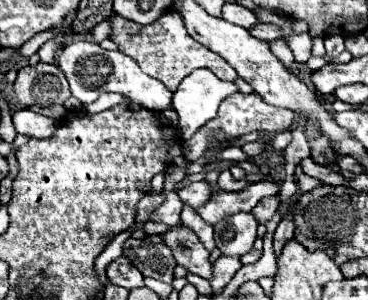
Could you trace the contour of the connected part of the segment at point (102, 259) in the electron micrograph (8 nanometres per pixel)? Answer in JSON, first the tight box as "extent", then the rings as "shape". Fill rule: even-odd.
{"extent":[95,232,131,284],"shape":[[[121,232],[119,236],[115,236],[115,240],[97,256],[97,262],[95,262],[95,272],[97,272],[97,278],[101,284],[107,284],[107,276],[105,276],[105,268],[109,266],[109,262],[113,262],[115,258],[121,256],[121,248],[123,248],[123,242],[131,236],[131,232]]]}

